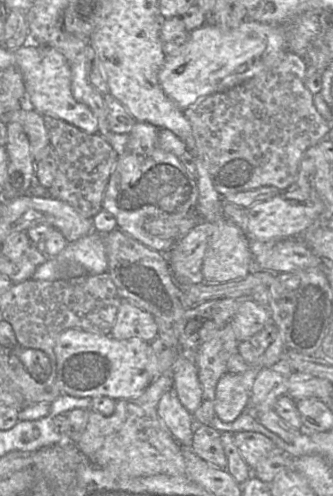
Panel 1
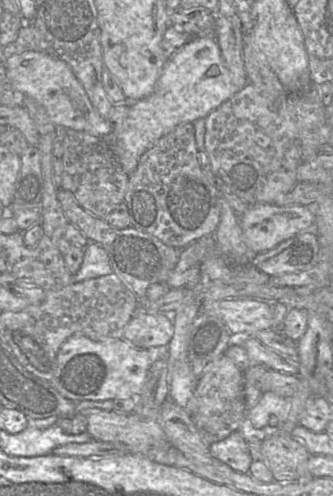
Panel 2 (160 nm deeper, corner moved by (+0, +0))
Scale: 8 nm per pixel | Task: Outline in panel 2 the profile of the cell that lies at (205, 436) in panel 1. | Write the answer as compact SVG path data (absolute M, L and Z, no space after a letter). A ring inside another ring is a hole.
M238 431L231 433L225 439L209 445L209 451L214 458L227 464L240 473L249 473L252 458L248 441Z

